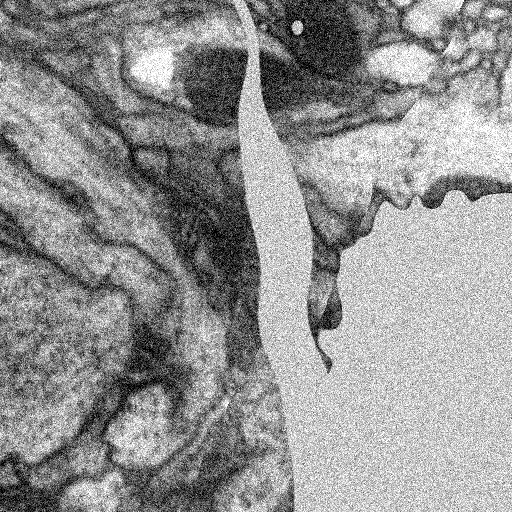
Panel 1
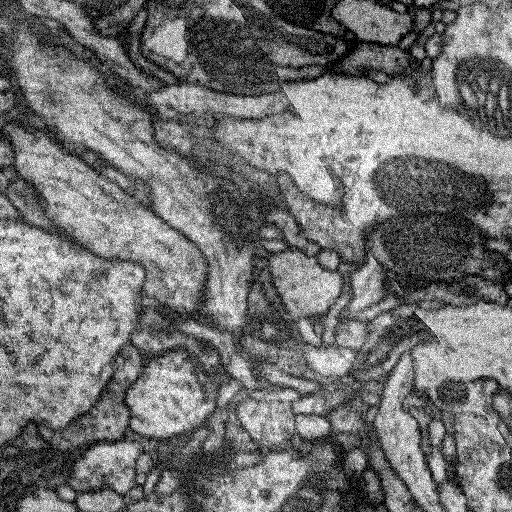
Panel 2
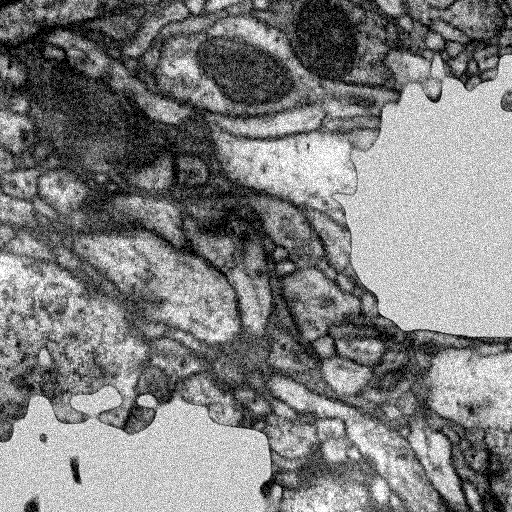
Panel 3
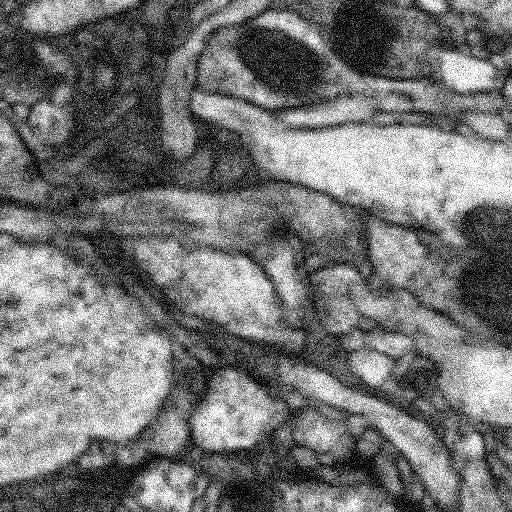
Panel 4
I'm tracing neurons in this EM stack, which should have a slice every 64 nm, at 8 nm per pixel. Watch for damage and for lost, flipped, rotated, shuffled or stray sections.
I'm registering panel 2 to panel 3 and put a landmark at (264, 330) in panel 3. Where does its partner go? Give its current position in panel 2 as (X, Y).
(239, 306)

